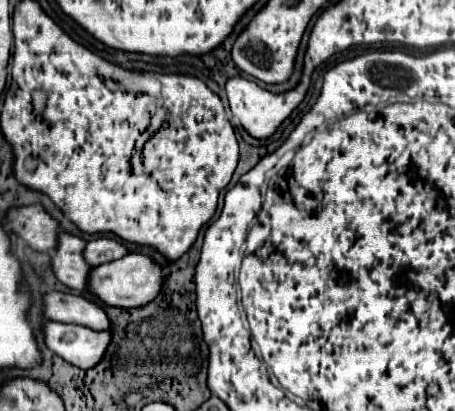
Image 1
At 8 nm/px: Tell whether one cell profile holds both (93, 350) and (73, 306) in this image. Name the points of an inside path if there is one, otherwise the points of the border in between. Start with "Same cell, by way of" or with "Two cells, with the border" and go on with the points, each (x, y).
Two cells, with the border (47, 321), (51, 320), (59, 323), (68, 323), (80, 326), (84, 325), (87, 326), (89, 329), (93, 329), (93, 331), (110, 330)

